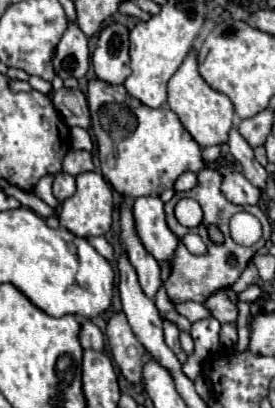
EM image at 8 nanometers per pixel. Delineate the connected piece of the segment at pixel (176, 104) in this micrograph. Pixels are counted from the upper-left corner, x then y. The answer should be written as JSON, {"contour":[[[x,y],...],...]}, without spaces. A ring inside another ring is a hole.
{"contour":[[[191,49],[191,53],[185,57],[183,65],[177,69],[177,73],[169,79],[169,107],[179,115],[183,127],[191,133],[191,137],[201,145],[217,145],[217,143],[227,143],[227,133],[233,125],[233,103],[225,93],[215,91],[205,83],[205,79],[199,75],[199,65],[197,65],[197,49]]]}

